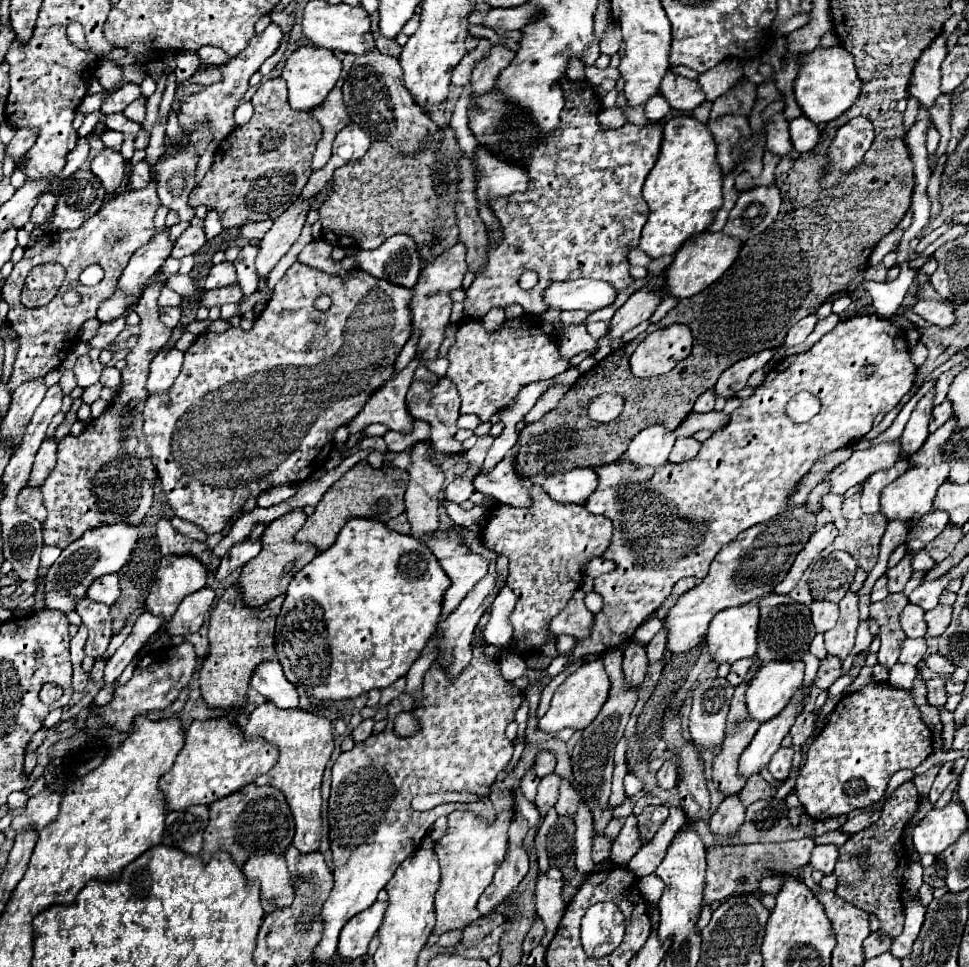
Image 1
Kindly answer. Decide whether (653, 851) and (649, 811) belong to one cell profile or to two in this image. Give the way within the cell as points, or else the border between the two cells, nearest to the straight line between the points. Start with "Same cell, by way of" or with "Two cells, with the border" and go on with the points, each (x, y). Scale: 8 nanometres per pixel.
Two cells, with the border (643, 843), (652, 841), (654, 834), (668, 819), (669, 808)

